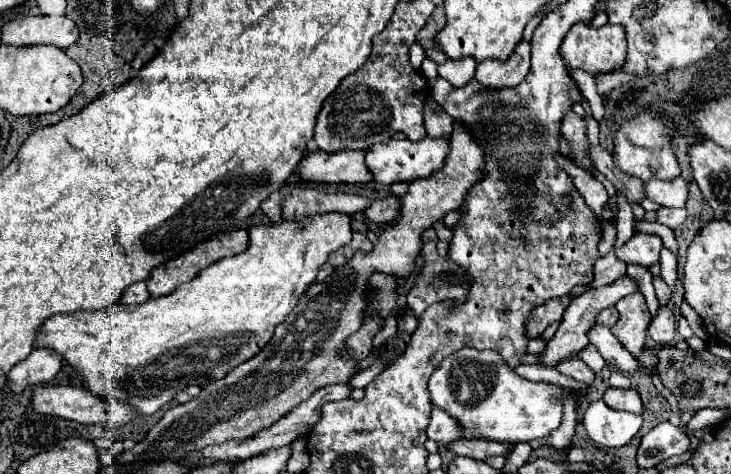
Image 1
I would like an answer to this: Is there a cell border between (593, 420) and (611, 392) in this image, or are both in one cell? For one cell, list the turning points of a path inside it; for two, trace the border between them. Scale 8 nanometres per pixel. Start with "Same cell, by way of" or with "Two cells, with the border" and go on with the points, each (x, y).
Two cells, with the border (602, 400), (608, 407), (616, 411), (627, 411), (636, 415), (642, 414)

